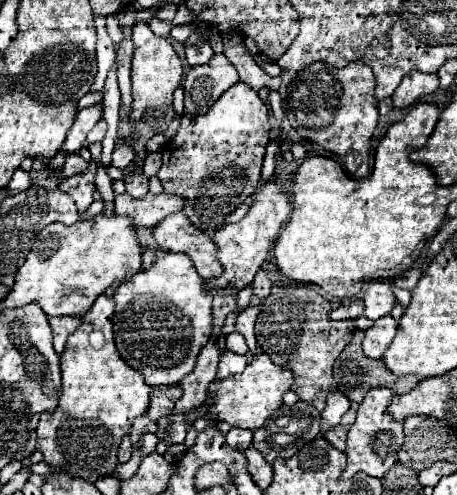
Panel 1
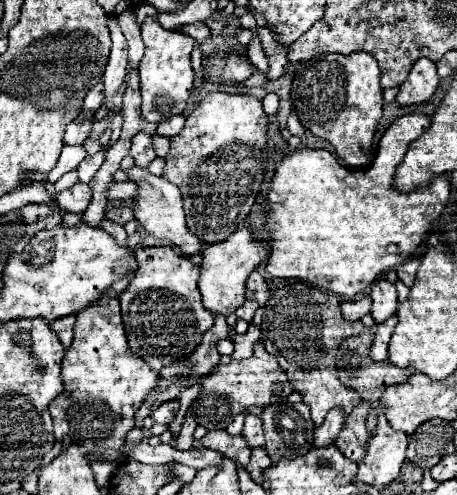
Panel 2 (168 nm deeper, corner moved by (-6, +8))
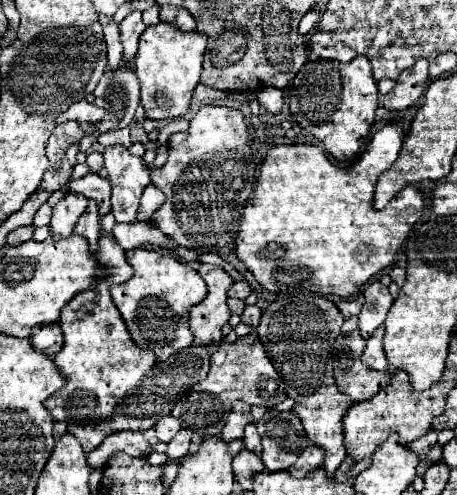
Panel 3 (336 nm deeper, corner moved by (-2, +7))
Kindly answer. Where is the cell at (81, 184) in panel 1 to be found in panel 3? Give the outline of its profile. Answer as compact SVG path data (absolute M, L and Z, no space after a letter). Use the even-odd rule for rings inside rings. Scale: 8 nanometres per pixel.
M68 193L52 211L52 221L50 221L52 235L60 237L72 235L72 229L78 217L84 213L86 205L88 205L86 197L80 197L80 193Z

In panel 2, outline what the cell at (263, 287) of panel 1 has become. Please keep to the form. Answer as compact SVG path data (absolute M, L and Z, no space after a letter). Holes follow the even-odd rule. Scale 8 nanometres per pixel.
M254 270L246 280L246 298L256 300L260 306L264 306L270 298L270 288L266 286L266 282L258 270Z

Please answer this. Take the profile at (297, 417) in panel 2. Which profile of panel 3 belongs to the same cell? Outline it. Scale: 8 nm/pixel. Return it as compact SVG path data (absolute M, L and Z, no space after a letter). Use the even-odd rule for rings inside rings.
M268 409L256 427L264 447L262 463L268 471L288 469L308 447L308 437L294 411Z

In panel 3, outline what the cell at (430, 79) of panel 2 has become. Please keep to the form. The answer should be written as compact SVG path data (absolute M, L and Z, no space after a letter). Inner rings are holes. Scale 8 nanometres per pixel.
M418 59L410 69L404 69L396 81L396 89L384 97L386 109L408 109L414 105L428 87L428 61Z

